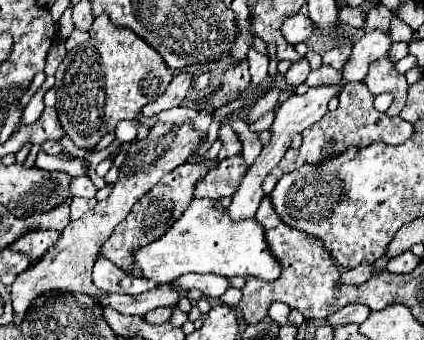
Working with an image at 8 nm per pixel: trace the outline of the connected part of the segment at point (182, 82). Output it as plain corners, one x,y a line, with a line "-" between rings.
182,72
182,74
174,76
174,80
172,80
170,86
166,88
166,92
164,92
160,98
156,98
154,102
150,102
148,106
144,106
144,108
142,108
142,114
144,114
146,118
150,118
150,116
156,116
156,114
160,114
160,112
164,112
164,110
170,110
170,108
180,106
180,102
182,102
184,96
188,94
190,86
192,86
192,74
184,74
184,72

